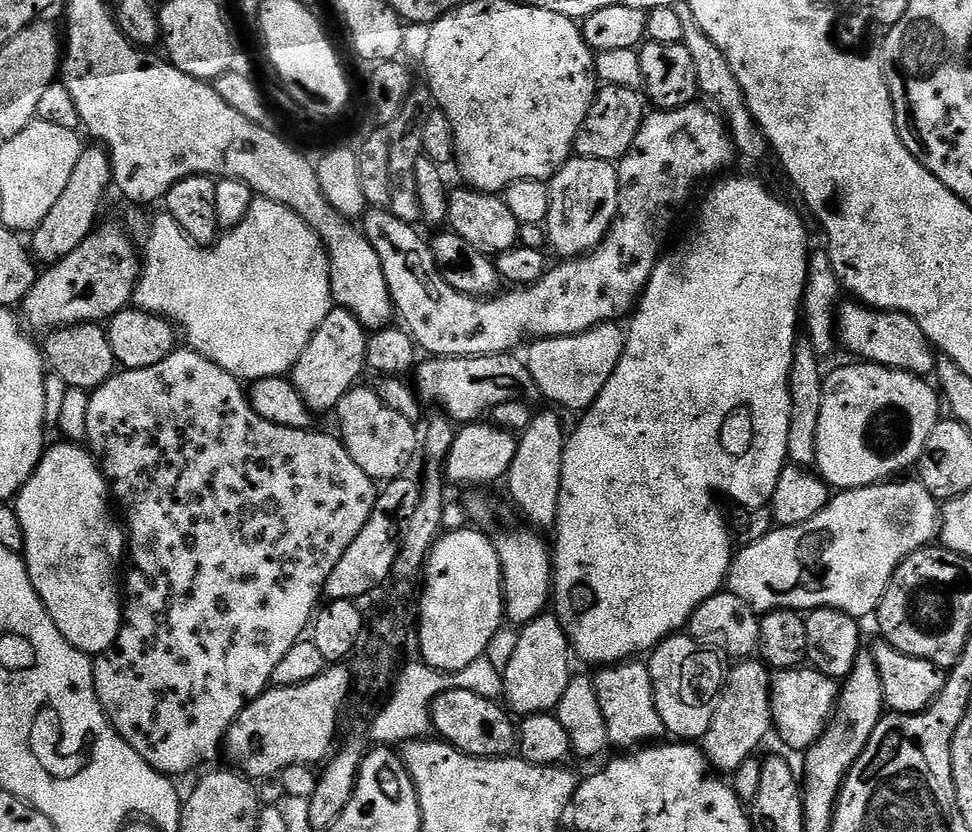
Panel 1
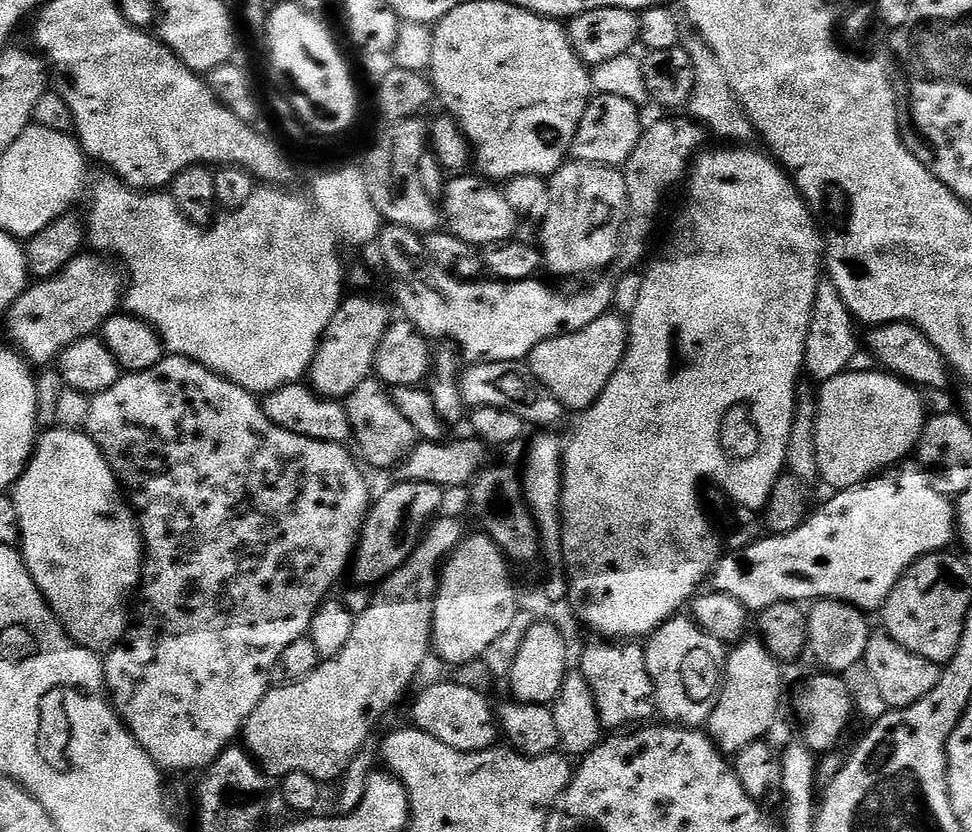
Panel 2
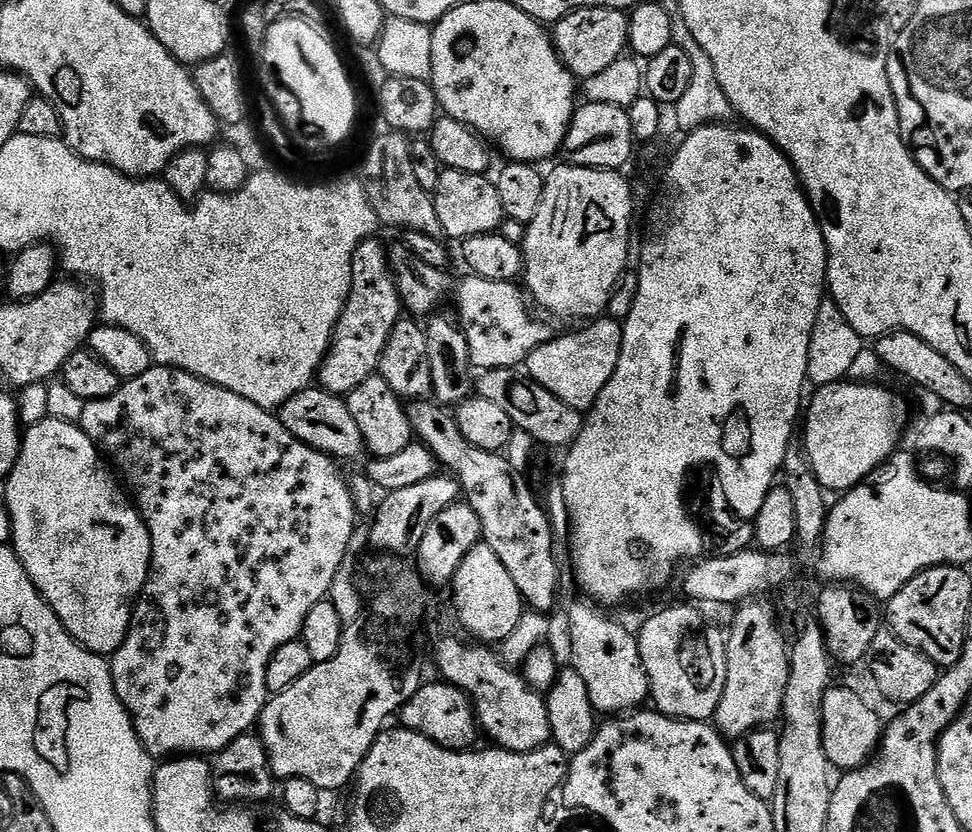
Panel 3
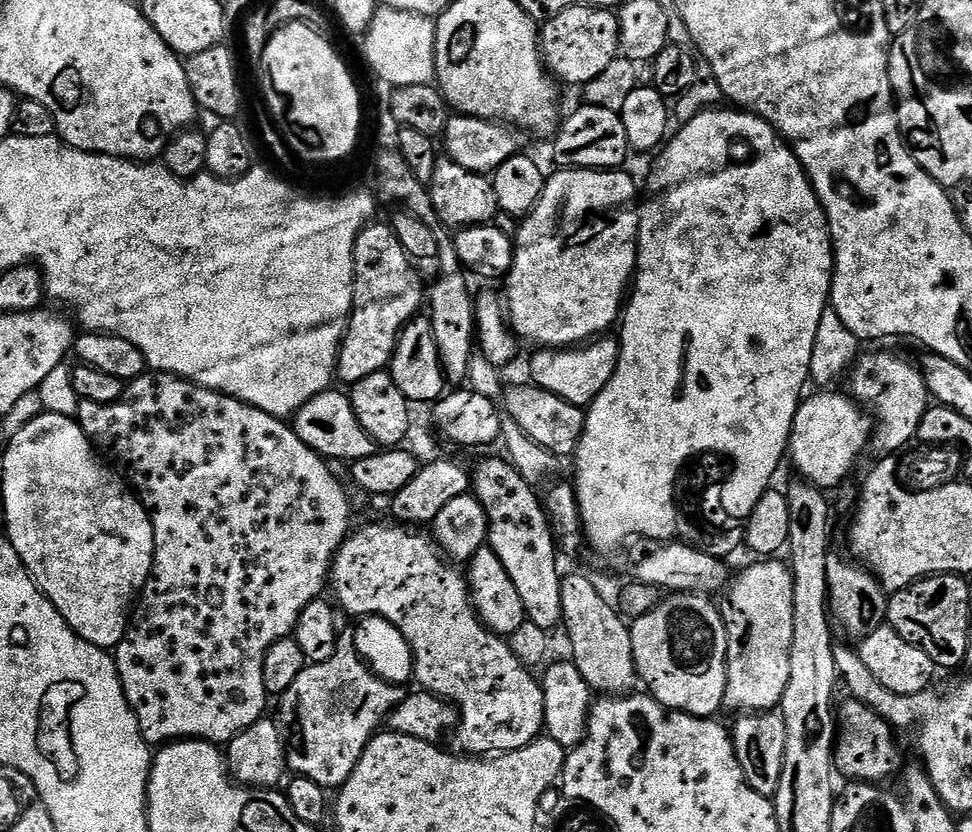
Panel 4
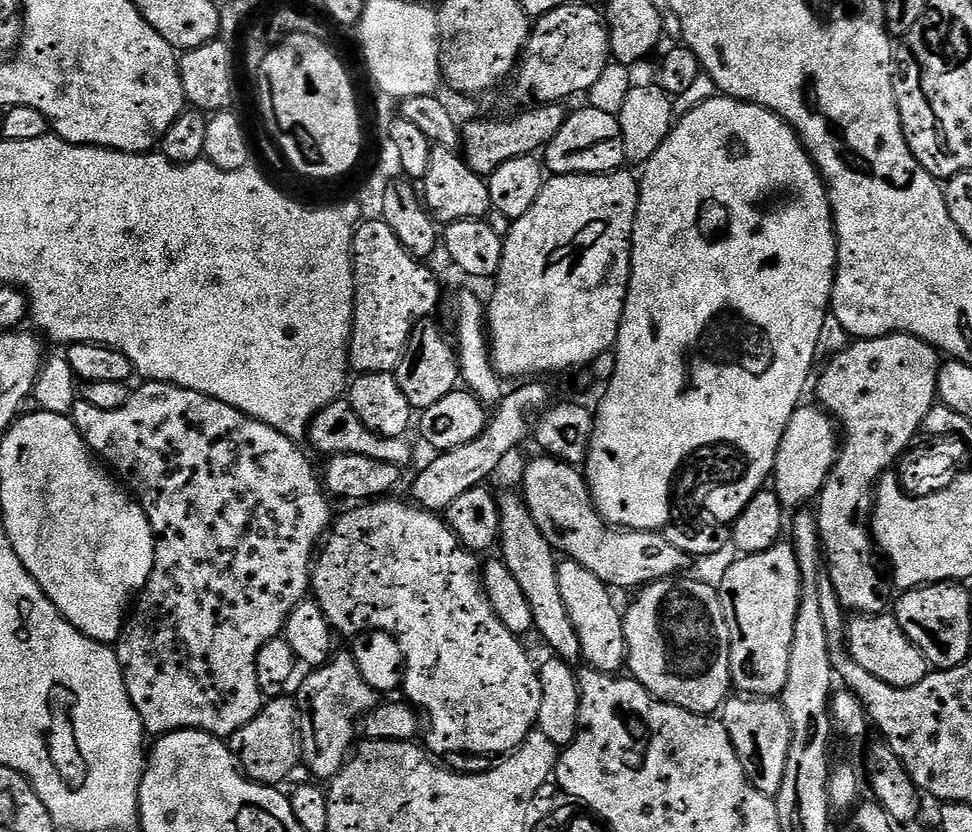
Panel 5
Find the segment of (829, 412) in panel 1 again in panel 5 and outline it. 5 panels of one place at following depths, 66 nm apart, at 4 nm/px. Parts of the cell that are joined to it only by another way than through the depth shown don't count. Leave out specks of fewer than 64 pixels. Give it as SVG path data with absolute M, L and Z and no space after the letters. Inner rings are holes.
M819 406L797 408L786 426L786 434L782 434L778 458L774 462L774 470L770 477L771 483L776 483L776 497L785 509L799 509L819 497L830 470L836 465L837 455L838 428L831 415Z

